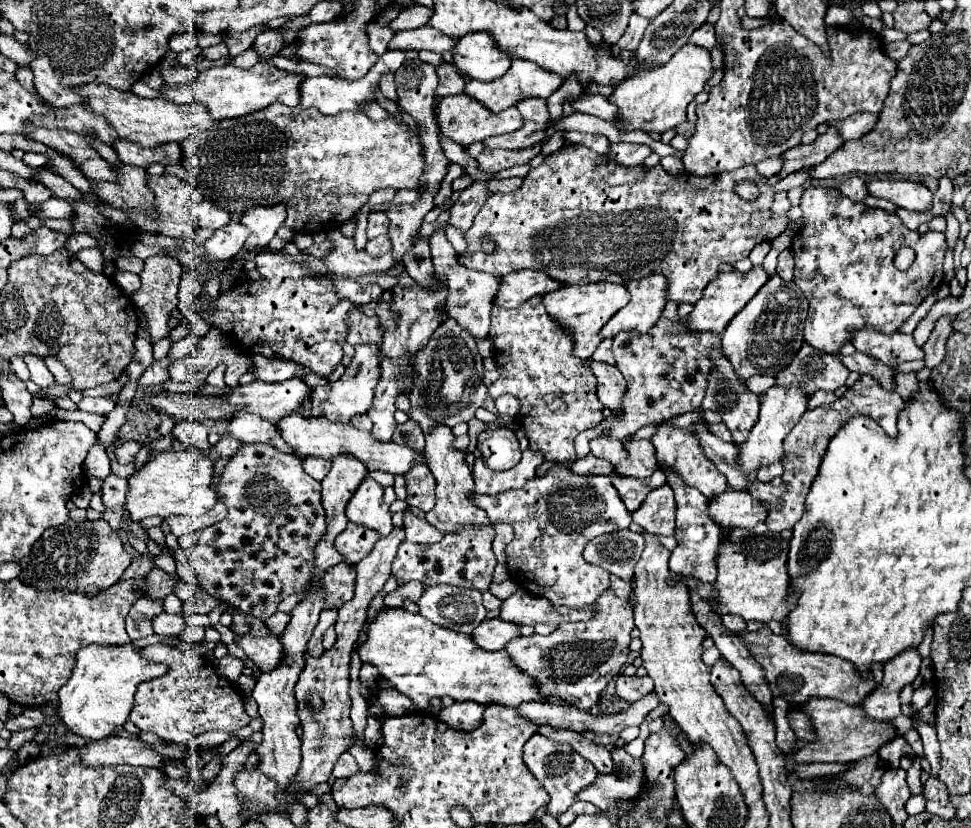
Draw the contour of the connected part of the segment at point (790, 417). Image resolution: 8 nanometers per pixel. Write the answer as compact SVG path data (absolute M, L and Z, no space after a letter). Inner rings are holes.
M771 387L765 393L759 395L759 421L755 423L755 427L751 429L749 439L739 447L739 465L743 473L751 473L755 469L767 467L771 463L781 461L783 457L783 439L787 437L787 433L799 423L801 415L807 411L807 395L803 395L803 391L791 387Z

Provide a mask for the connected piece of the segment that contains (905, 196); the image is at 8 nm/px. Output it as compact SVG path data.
M867 177L865 185L867 185L869 195L879 197L879 199L887 199L901 209L909 209L909 211L931 209L933 193L921 183L913 183L907 179L873 179L873 177Z

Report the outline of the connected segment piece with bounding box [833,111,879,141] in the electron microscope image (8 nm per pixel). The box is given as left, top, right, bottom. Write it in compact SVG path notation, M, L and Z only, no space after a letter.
M855 113L843 121L835 121L833 125L839 129L841 137L845 141L851 141L851 139L861 139L865 133L869 133L875 123L877 123L877 115L871 115L871 113Z

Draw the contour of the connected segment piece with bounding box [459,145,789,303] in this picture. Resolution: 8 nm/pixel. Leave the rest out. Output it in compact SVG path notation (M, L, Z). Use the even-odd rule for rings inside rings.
M569 145L547 157L535 167L523 181L523 187L515 193L491 193L485 207L477 213L471 229L465 233L467 251L459 255L459 263L475 271L485 271L503 277L511 271L535 269L543 271L563 285L585 285L595 281L627 283L647 275L587 275L589 271L601 273L601 253L655 253L653 261L643 263L641 257L635 265L645 265L649 273L661 273L667 283L667 299L679 303L697 303L703 289L715 279L721 263L733 265L739 259L749 257L749 251L763 241L779 237L789 223L789 217L773 217L769 205L773 203L775 189L767 183L767 177L759 175L754 165L744 166L733 173L721 173L717 177L697 177L689 173L669 175L661 165L645 171L641 165L619 167L617 163L599 163L599 155L583 145ZM735 181L757 181L761 195L757 201L743 201L735 193ZM487 237L495 243L495 253L485 253L481 239Z

